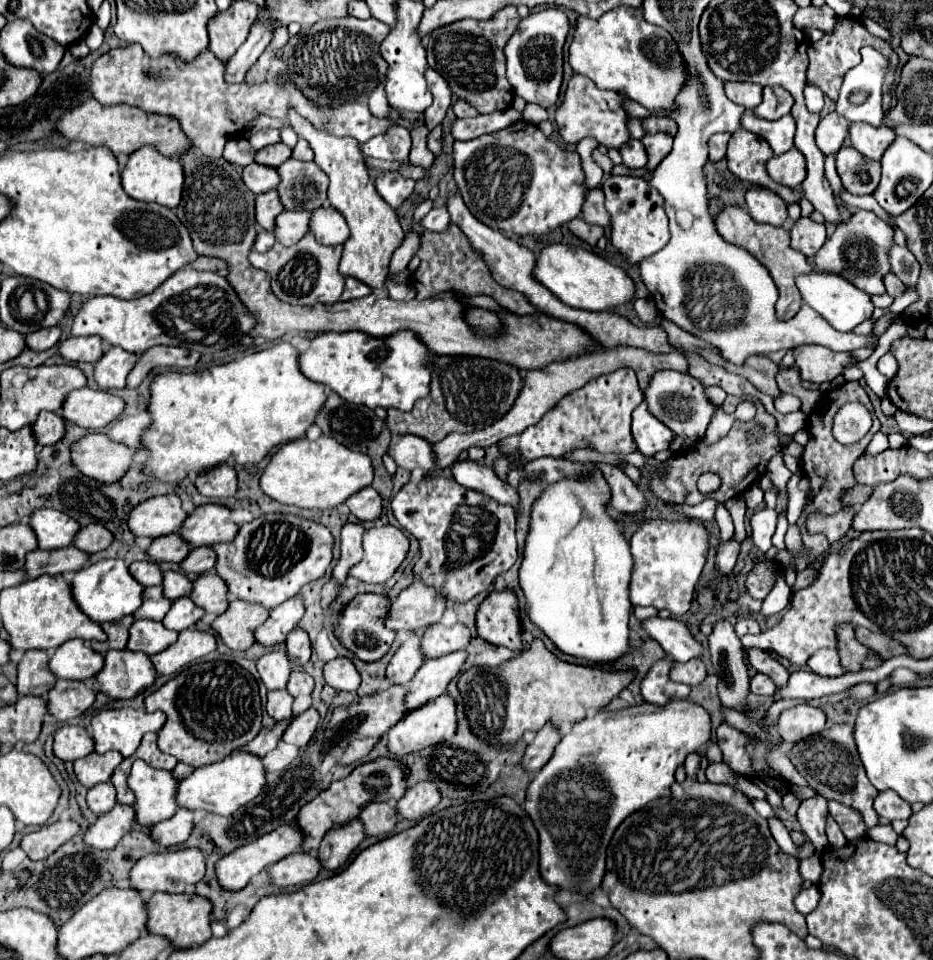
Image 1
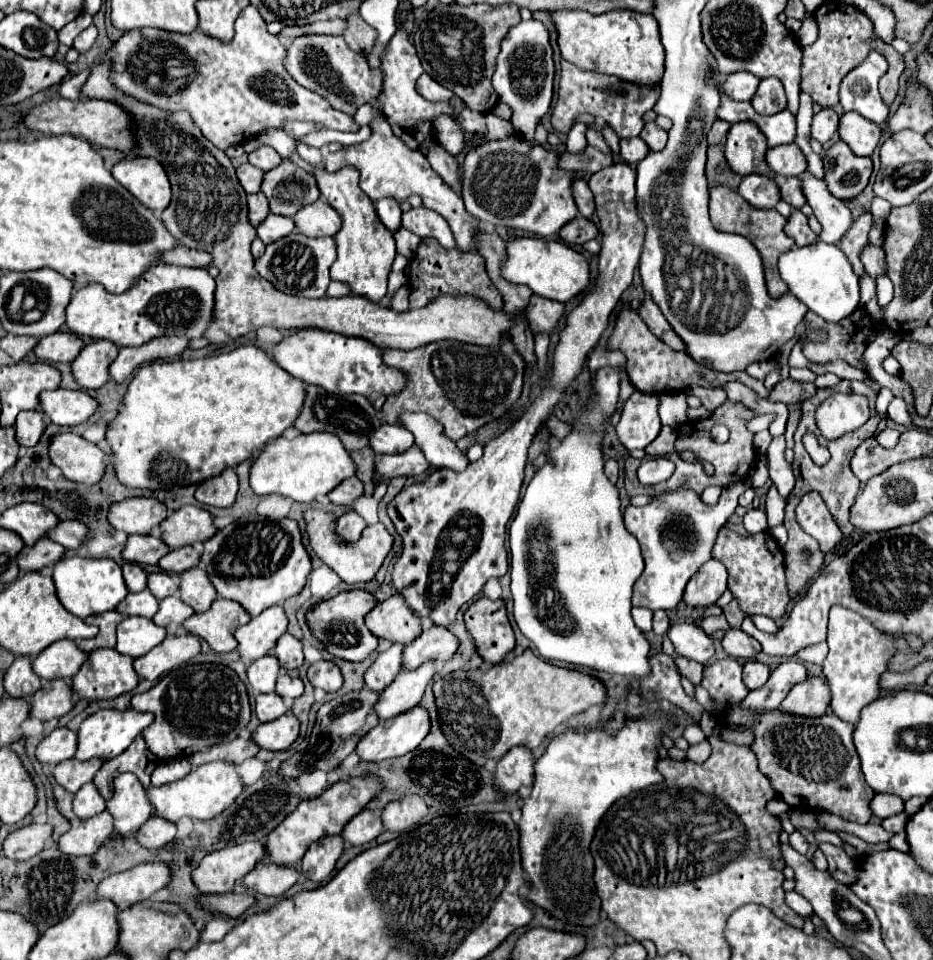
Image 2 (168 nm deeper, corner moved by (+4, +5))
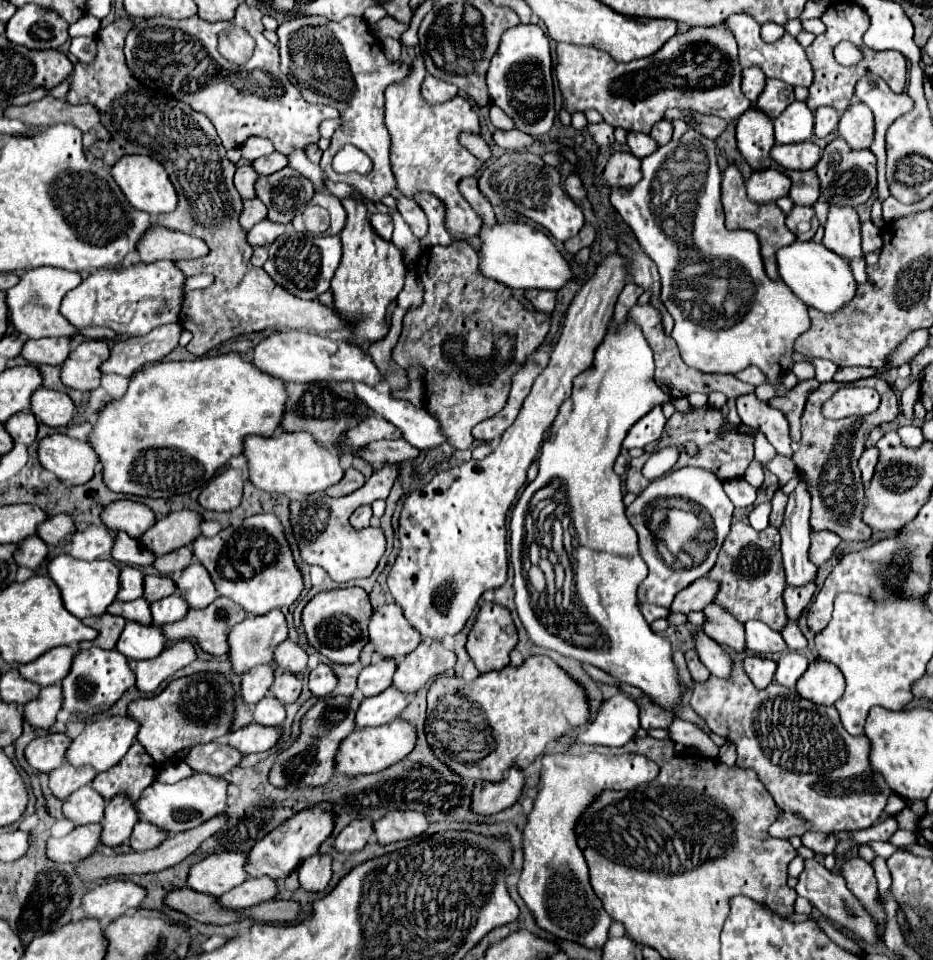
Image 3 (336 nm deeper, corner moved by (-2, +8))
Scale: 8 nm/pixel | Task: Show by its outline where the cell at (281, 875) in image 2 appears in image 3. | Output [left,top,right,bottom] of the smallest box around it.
[216,876,276,910]

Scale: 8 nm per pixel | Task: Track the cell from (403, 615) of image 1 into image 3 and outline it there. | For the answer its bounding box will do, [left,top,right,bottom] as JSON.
[368,604,420,658]

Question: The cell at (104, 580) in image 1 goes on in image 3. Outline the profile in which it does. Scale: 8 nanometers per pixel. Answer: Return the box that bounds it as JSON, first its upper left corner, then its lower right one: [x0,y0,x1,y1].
[48,554,118,618]

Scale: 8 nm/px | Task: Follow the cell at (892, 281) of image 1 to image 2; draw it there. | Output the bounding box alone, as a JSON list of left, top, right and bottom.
[862,247,886,279]

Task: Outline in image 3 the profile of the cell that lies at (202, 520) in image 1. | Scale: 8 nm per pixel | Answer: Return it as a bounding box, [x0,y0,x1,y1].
[140,510,202,556]

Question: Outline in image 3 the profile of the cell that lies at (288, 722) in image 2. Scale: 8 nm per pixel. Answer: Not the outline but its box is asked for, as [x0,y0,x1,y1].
[228,724,280,756]

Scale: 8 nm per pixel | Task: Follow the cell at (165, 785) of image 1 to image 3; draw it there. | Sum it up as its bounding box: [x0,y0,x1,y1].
[100,796,138,848]

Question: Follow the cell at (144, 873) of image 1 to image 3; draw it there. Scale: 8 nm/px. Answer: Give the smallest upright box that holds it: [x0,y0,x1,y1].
[80,880,146,924]

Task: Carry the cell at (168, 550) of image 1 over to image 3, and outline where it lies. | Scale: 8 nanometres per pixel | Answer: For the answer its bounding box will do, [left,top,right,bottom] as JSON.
[112,532,154,566]

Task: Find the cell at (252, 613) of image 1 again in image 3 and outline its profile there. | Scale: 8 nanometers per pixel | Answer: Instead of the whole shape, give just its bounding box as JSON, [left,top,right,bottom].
[162,598,246,656]

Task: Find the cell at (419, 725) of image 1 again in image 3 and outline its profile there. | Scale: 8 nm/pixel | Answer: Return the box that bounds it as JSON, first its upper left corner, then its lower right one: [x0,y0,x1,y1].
[336,720,416,776]

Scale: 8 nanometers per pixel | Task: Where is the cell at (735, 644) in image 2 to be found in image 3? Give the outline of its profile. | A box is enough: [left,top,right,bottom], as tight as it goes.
[702,604,744,652]

